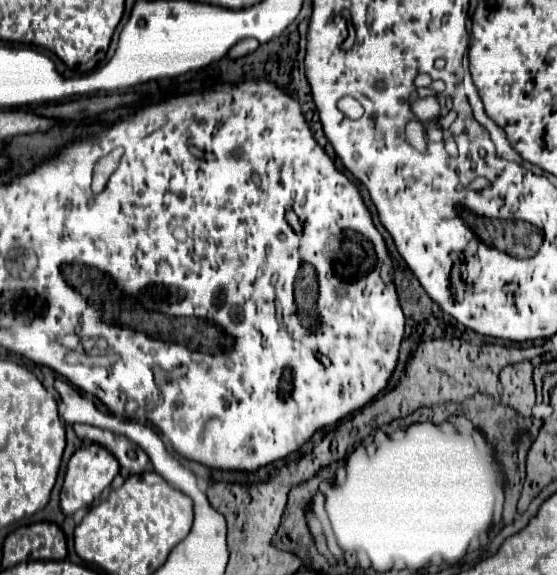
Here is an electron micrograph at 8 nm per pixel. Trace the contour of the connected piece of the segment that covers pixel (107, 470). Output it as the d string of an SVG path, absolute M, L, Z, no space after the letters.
M85 444L81 450L77 450L69 464L67 464L67 472L65 472L65 482L63 482L63 488L61 488L61 512L65 516L71 516L73 512L81 510L81 508L87 508L91 506L101 494L103 490L109 488L111 480L119 474L119 464L117 460L111 456L111 452L107 452L103 446L99 444Z

